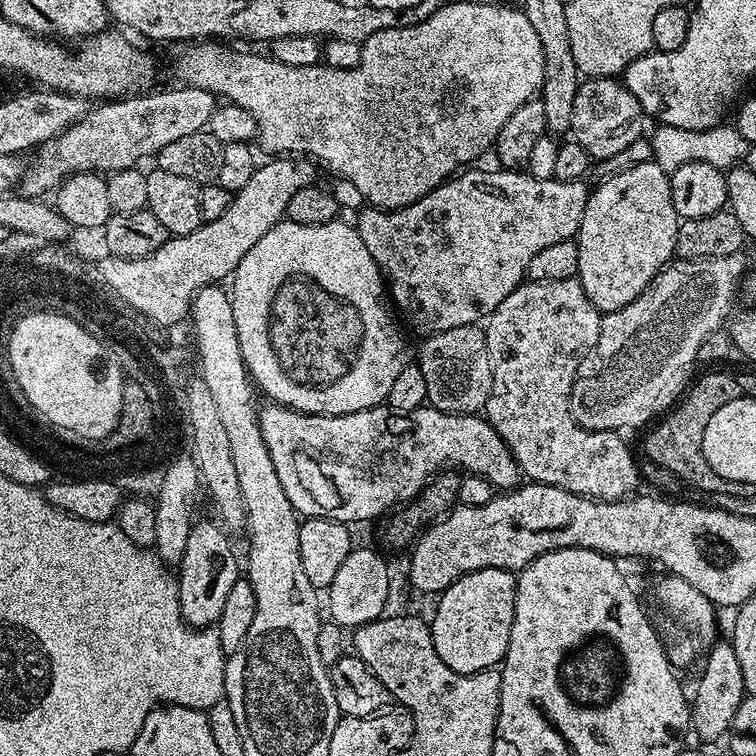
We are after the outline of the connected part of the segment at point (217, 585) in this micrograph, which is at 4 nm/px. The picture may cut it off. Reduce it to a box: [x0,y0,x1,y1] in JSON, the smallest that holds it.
[178,519,242,628]

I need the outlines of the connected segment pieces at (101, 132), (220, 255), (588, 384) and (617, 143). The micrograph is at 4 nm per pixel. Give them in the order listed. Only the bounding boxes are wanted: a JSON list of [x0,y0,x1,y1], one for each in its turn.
[[18,87,218,197],[99,158,317,321],[572,254,746,432],[570,76,641,162]]

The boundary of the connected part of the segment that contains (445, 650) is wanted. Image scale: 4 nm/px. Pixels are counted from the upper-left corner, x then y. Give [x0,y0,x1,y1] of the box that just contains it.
[430,568,516,676]

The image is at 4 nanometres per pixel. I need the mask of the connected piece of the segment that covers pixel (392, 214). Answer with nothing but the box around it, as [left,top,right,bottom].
[354,170,590,334]

